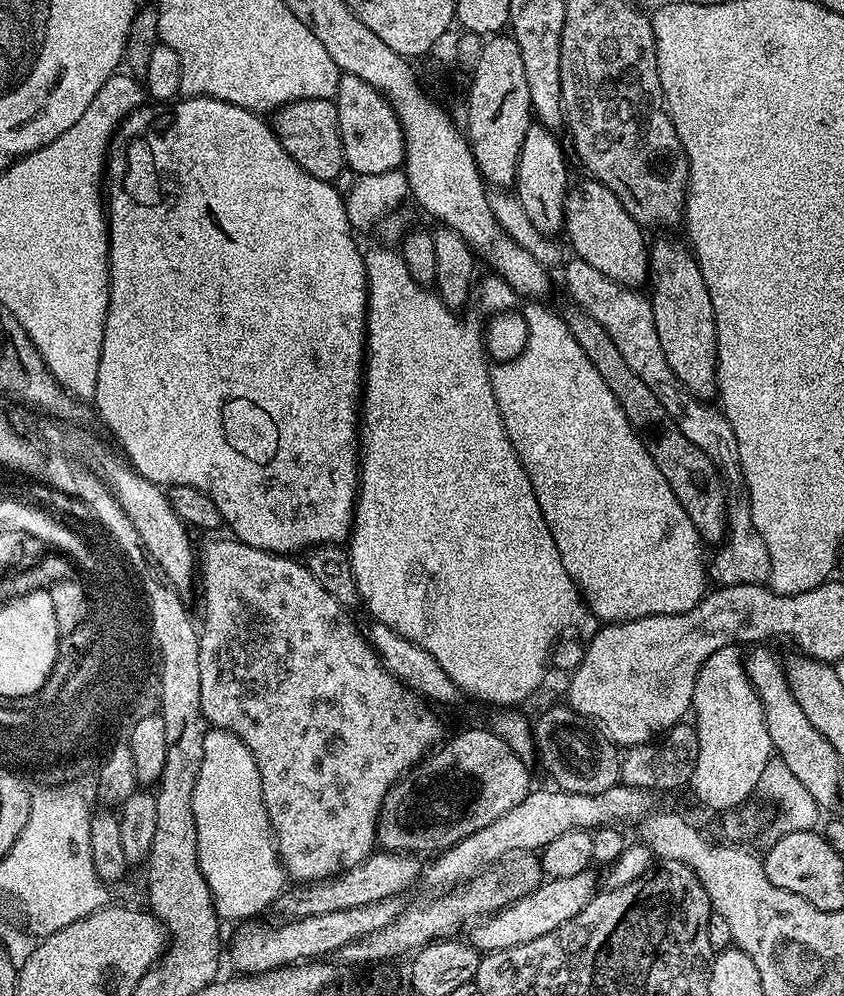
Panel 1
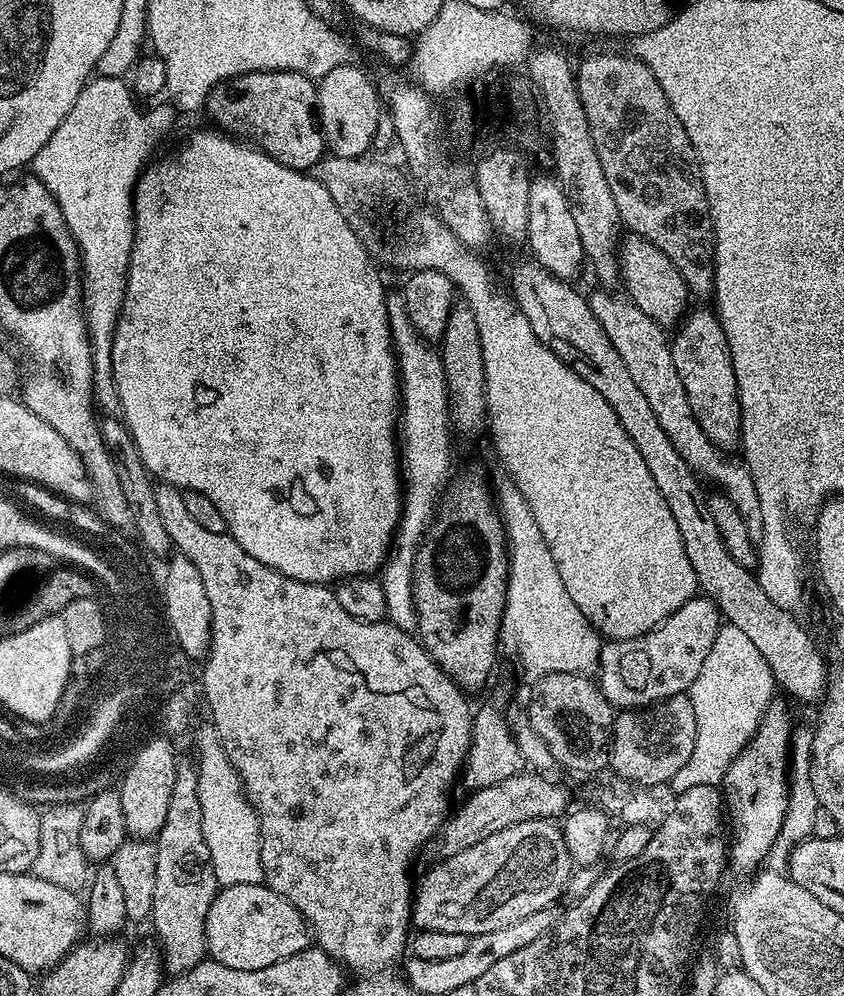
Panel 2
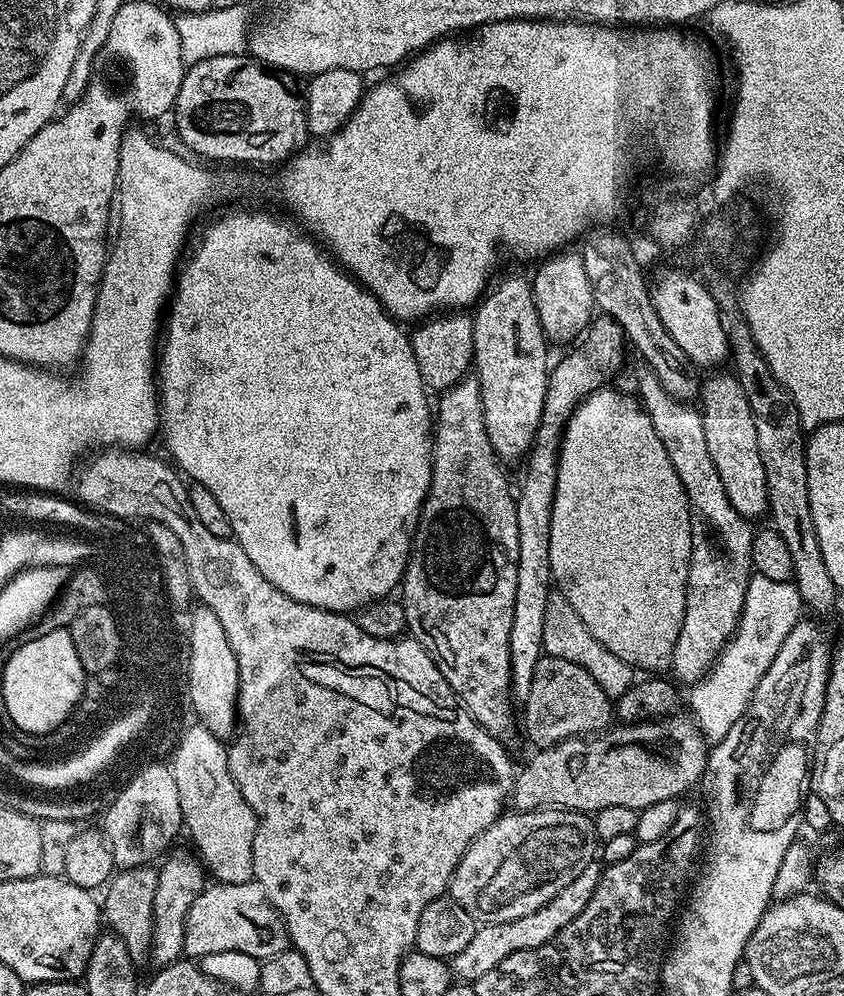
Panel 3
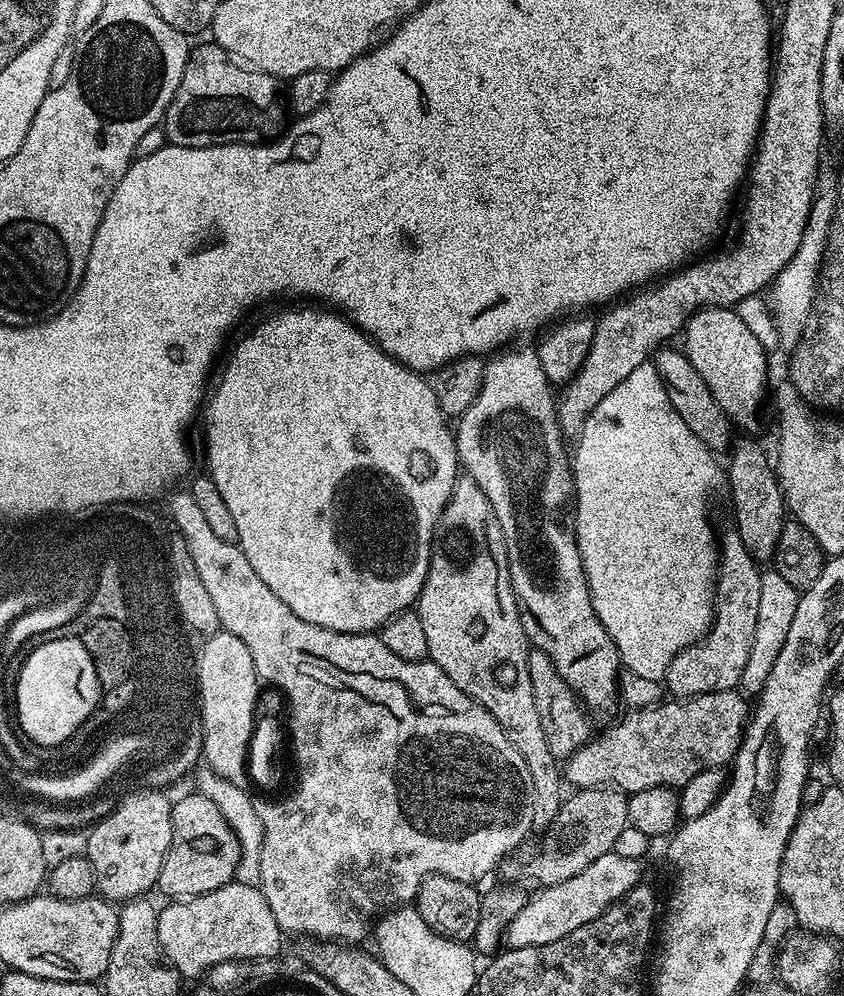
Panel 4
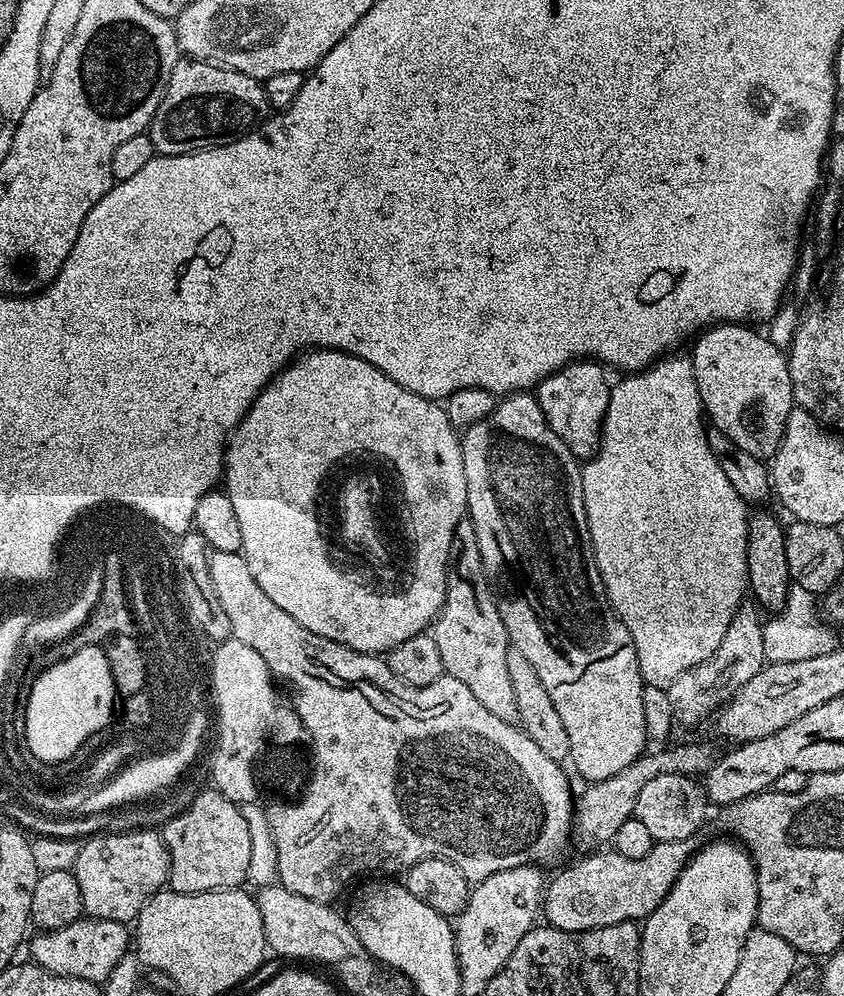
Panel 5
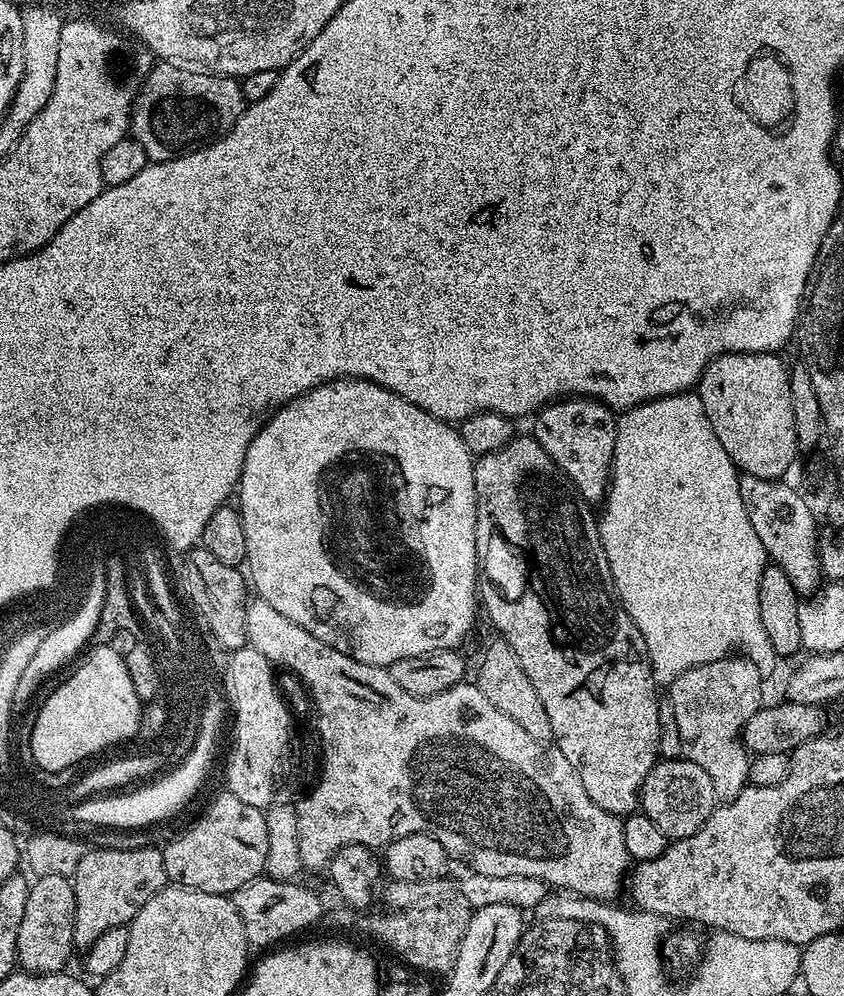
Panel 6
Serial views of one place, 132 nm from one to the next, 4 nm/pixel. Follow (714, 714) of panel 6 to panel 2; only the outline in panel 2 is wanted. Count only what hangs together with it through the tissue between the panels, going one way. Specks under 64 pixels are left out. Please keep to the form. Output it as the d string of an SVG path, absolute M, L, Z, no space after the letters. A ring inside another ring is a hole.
M612 290L591 293L588 296L590 310L594 310L594 318L602 322L602 330L606 330L606 338L618 350L622 362L626 362L626 370L630 370L638 390L646 394L646 402L650 402L654 414L658 414L658 422L662 422L662 430L674 442L674 450L678 450L685 462L692 467L693 472L705 481L713 480L717 489L738 506L738 510L745 518L756 518L760 514L758 490L754 490L754 478L750 474L747 464L736 460L735 455L719 448L706 438L698 418L694 418L694 410L690 410L690 402L686 398L686 390L682 390L682 378L678 378L678 370L674 370L672 345L665 329L655 324L638 306L623 295L615 296Z

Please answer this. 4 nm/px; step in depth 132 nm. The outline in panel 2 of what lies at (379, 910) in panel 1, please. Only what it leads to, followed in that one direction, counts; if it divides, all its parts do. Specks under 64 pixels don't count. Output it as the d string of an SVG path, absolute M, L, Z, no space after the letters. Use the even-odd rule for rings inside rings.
M261 882L258 884L230 884L217 891L210 912L206 914L207 955L222 962L222 966L234 966L234 970L262 970L262 966L274 966L290 954L298 954L310 946L310 929L307 922L274 890Z

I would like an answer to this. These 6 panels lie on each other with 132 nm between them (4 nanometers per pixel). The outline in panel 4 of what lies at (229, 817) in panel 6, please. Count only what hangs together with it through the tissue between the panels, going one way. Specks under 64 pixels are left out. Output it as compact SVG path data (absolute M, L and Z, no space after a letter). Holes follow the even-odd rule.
M199 790L178 799L172 805L172 841L156 883L168 898L204 896L233 883L240 848L222 814Z

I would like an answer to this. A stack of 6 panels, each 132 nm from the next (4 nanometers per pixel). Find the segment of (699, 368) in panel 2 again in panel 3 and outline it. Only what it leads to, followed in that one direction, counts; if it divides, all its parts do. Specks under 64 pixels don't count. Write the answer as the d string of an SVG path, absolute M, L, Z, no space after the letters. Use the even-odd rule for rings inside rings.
M731 371L703 377L698 411L702 418L702 430L706 430L706 447L710 449L710 458L714 458L722 486L726 486L730 504L749 522L756 522L760 515L768 512L766 470L758 454L758 433L754 431L754 414L750 414L750 402L746 402L744 388Z

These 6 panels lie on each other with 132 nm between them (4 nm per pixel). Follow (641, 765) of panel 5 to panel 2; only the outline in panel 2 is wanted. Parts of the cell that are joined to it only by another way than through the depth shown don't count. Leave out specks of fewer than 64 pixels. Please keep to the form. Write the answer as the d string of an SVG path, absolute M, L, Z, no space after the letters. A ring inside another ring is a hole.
M552 818L506 826L490 834L490 838L482 838L482 842L466 846L466 850L458 850L458 854L435 861L431 867L415 885L411 927L421 932L442 930L442 934L466 934L470 938L490 934L490 930L498 930L502 926L511 926L526 918L526 914L552 908L555 900L565 895L568 880L574 871L570 850L566 850L564 829Z

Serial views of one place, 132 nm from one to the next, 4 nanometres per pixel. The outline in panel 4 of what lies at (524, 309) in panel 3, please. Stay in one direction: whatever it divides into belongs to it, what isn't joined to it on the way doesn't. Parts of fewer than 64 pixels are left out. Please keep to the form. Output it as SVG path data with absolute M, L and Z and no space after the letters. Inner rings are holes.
M508 346L503 350L497 351L485 363L482 390L478 390L478 398L474 398L470 410L466 410L461 414L454 424L456 454L463 471L464 468L468 471L465 472L467 479L476 483L482 490L482 494L486 494L486 498L490 498L490 506L494 506L494 514L498 518L498 526L500 528L500 538L504 542L504 552L508 556L508 577L512 583L512 593L516 596L516 605L520 611L522 626L525 628L526 635L528 635L529 645L532 648L542 650L542 654L546 654L546 658L550 658L550 662L554 662L554 670L558 670L558 674L562 674L564 681L576 691L581 704L587 706L593 713L595 713L594 711L608 712L615 704L618 704L618 681L622 665L620 663L620 655L610 638L610 634L606 634L606 626L602 626L602 622L598 622L598 614L594 614L592 595L588 589L580 551L576 545L576 533L569 525L568 528L564 525L564 507L567 504L569 507L570 501L573 499L574 485L572 483L570 456L567 451L564 453L564 443L566 442L562 437L560 424L556 420L557 397L554 395L554 386L546 378L546 374L542 374L542 366L538 362L538 354L535 347L516 347L520 346Z

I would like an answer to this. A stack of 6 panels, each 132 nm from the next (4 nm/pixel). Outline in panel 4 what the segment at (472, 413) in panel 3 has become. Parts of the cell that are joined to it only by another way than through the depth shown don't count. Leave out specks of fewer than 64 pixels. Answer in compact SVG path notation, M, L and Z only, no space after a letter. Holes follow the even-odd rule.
M457 479L454 490L436 523L436 533L432 536L432 553L426 582L416 599L414 610L422 618L428 656L433 664L446 674L460 690L476 700L495 721L502 726L514 748L522 754L527 764L530 787L530 820L546 830L556 820L557 812L564 800L562 794L562 774L558 758L550 752L545 730L542 729L534 703L533 686L530 681L528 658L531 652L528 635L522 626L516 596L512 593L512 583L508 577L508 556L504 552L504 542L500 538L498 518L490 498L472 480Z

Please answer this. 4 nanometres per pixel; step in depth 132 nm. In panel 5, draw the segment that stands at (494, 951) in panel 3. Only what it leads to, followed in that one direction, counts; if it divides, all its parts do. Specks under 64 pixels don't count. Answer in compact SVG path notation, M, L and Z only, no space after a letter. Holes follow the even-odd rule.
M692 840L678 842L653 843L646 858L622 858L615 850L596 850L593 856L584 856L577 864L564 868L553 880L547 881L542 893L542 916L551 927L559 932L585 932L602 926L614 926L618 922L643 921L670 894L674 882L681 870L692 858L694 844Z

